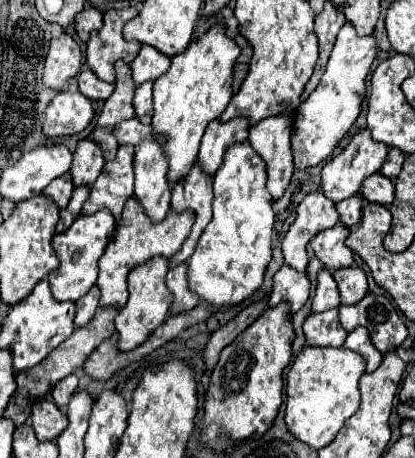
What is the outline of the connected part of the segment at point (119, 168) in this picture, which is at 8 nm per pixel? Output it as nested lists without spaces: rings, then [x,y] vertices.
[[[119,146],[115,160],[105,162],[99,178],[95,180],[95,184],[91,188],[91,194],[89,194],[87,202],[81,208],[81,214],[95,214],[97,210],[105,208],[115,216],[115,220],[119,220],[121,212],[123,212],[123,206],[131,196],[133,196],[133,148]]]

